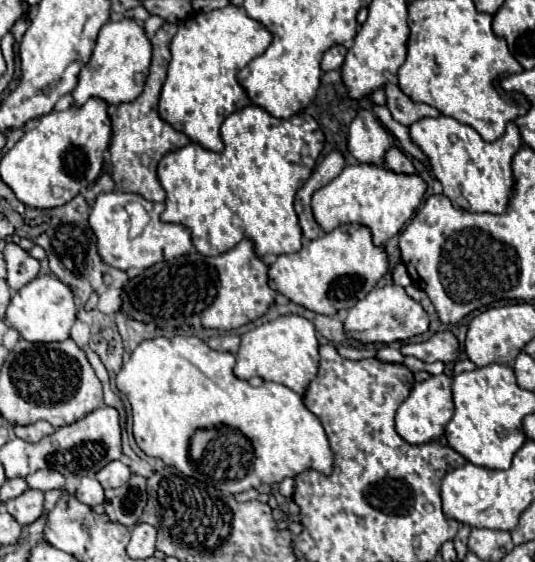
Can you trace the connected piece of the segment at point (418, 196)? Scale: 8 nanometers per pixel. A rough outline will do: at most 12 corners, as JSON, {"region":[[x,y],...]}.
{"region":[[347,165],[315,191],[327,233],[359,223],[383,247],[425,195],[419,175]]}

